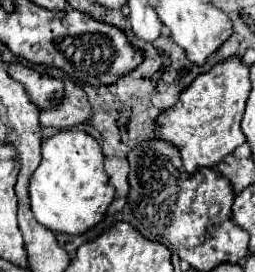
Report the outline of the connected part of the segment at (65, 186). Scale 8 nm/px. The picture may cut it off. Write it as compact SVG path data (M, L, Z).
M65 129L57 131L55 135L43 139L41 143L41 163L31 175L29 181L29 195L31 195L31 211L35 219L45 225L53 233L85 233L93 225L97 225L103 219L103 213L111 205L115 197L115 187L109 183L109 175L105 173L103 167L103 153L101 145L97 143L95 137L91 137L85 131L75 131L75 129Z

